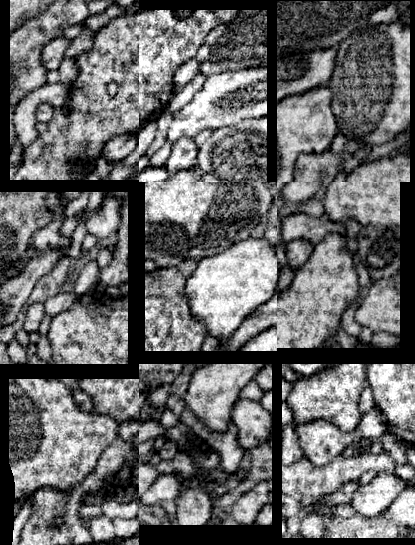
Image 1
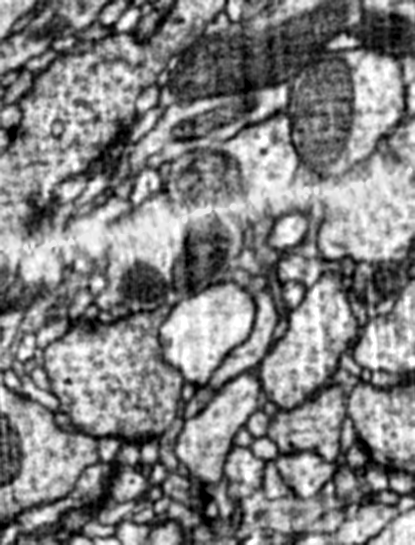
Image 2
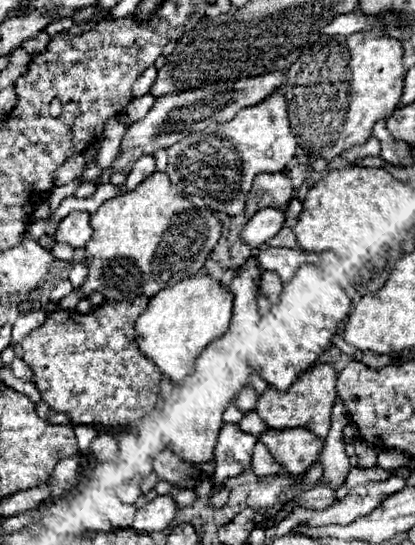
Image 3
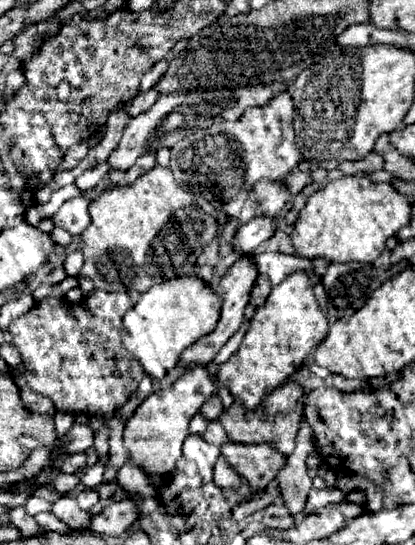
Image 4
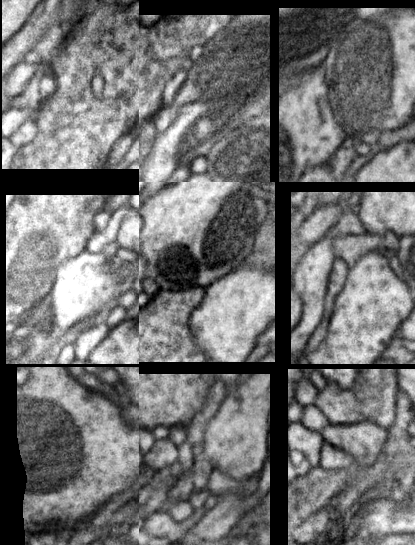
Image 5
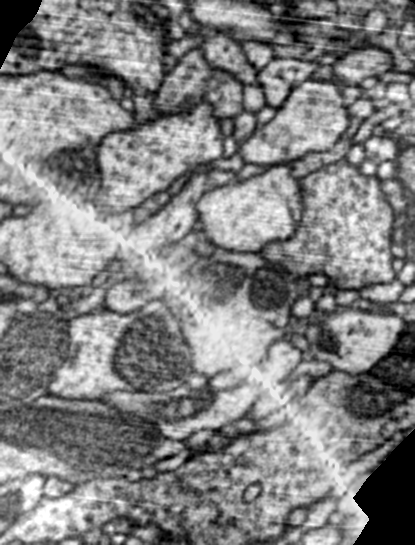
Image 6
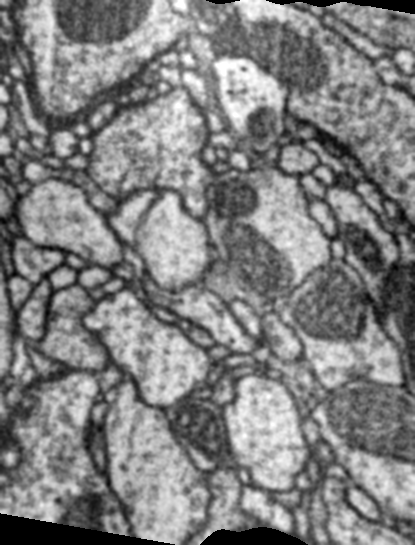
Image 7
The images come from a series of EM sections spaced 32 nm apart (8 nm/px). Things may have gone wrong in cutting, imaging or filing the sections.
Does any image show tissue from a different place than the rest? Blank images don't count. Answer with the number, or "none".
none

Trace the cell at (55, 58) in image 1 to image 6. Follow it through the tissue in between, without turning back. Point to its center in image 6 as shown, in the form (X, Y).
(326, 538)

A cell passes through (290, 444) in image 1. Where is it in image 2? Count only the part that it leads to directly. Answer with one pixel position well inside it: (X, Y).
(273, 487)

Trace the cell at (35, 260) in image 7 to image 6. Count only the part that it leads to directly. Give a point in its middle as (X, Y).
(280, 75)

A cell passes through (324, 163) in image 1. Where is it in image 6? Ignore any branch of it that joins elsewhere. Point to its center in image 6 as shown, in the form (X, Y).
(129, 295)

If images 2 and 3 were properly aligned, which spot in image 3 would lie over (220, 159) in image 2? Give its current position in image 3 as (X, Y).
(217, 143)

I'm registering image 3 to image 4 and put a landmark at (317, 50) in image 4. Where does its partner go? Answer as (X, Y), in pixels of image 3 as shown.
(304, 41)

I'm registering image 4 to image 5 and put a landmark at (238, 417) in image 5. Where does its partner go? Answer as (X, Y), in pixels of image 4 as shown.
(158, 416)

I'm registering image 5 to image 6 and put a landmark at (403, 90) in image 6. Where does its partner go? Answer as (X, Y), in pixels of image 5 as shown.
(176, 516)

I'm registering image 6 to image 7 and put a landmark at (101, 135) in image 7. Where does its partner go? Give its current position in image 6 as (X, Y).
(374, 187)

